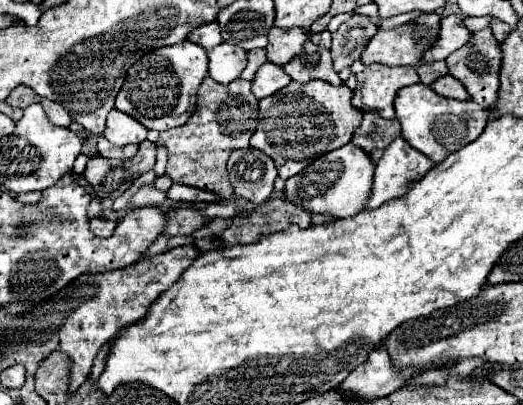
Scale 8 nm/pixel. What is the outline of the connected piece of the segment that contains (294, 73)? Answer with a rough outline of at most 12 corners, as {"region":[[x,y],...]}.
{"region":[[306,43],[304,53],[284,65],[294,81],[322,79],[340,85],[330,51]]}

